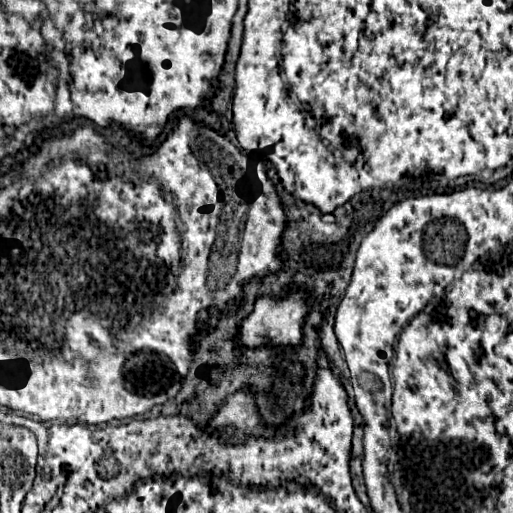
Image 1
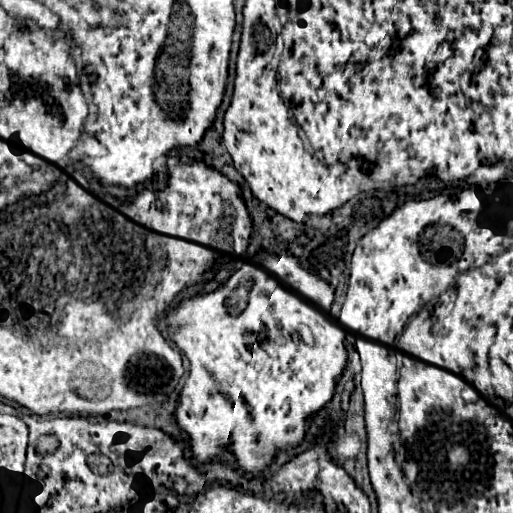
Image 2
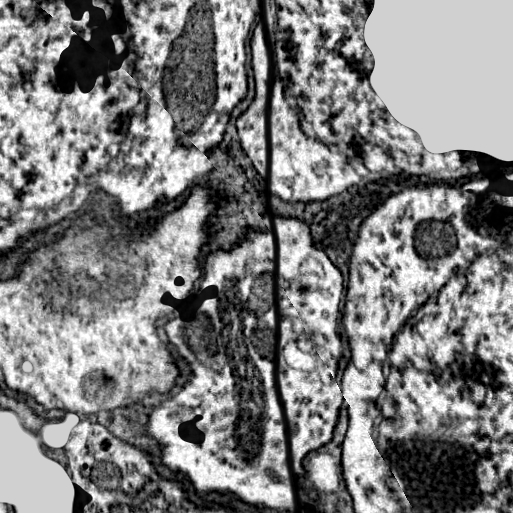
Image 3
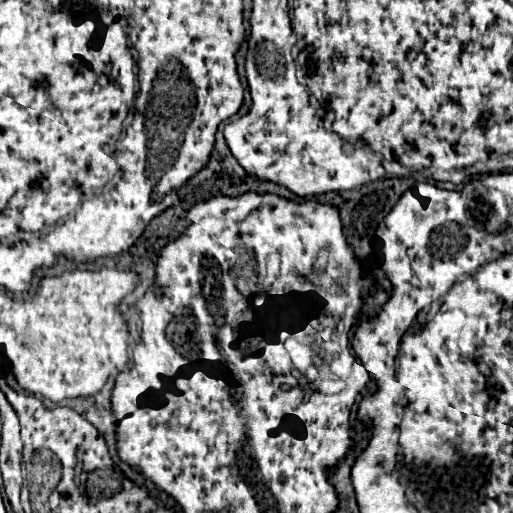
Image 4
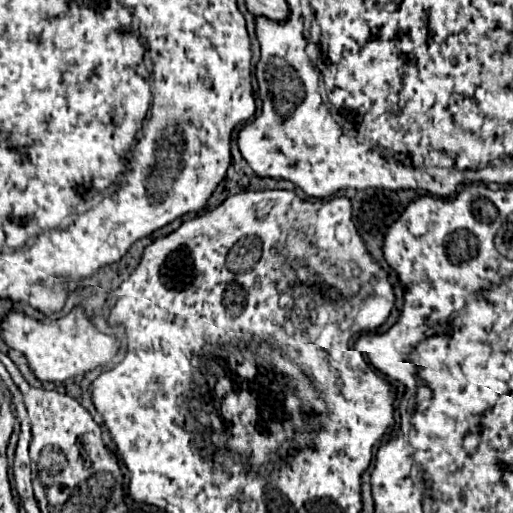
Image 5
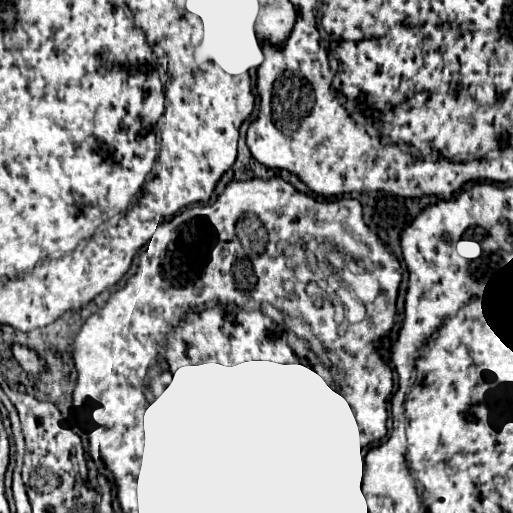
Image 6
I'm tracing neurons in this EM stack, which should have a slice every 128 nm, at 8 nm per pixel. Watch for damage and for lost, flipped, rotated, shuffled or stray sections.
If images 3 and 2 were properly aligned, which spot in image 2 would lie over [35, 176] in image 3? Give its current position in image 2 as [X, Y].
[28, 173]

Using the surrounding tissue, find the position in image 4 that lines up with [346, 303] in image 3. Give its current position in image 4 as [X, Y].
[350, 305]

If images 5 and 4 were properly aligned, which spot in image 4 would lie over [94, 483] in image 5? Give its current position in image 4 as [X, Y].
[88, 494]

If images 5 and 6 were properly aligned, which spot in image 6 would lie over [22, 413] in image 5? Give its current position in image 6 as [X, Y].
[12, 427]

